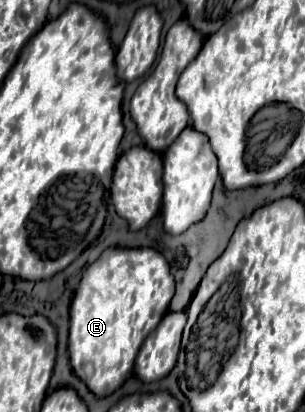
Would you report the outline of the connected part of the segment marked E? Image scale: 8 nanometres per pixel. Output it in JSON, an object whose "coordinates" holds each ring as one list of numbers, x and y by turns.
{"coordinates":[[111,246,83,270,77,292,69,306,69,356,75,374,89,386,95,396,115,392,129,376,139,346,147,334,165,316,175,292,175,278,167,260,153,248,117,248]]}

